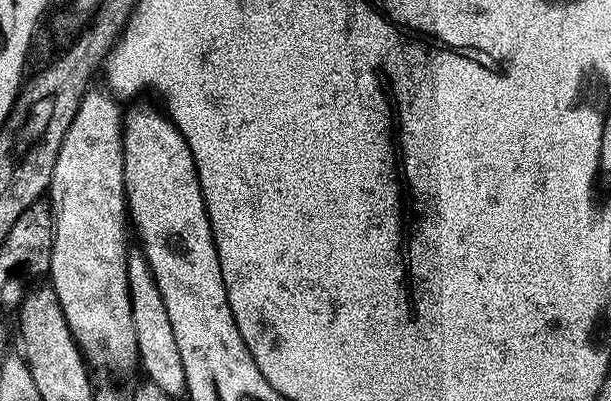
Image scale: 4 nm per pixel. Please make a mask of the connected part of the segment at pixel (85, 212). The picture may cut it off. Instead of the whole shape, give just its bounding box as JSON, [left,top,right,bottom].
[50,89,138,371]

